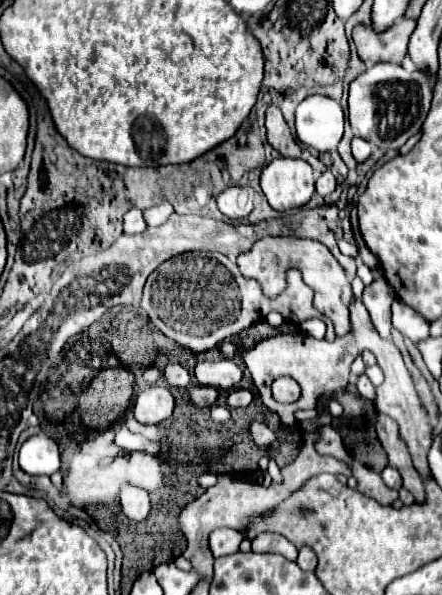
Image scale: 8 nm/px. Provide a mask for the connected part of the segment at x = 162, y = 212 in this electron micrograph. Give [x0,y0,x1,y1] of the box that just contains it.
[145,202,173,226]

